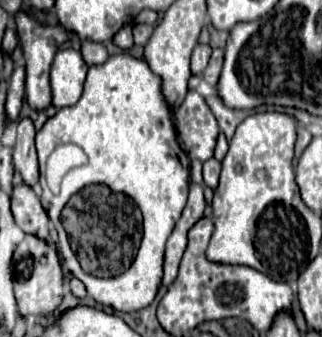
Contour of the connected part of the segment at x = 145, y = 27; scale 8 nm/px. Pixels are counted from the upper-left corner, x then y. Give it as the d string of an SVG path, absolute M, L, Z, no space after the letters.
M136 24L134 26L134 42L146 44L148 38L152 36L152 30L154 30L154 26L150 26L150 24Z

